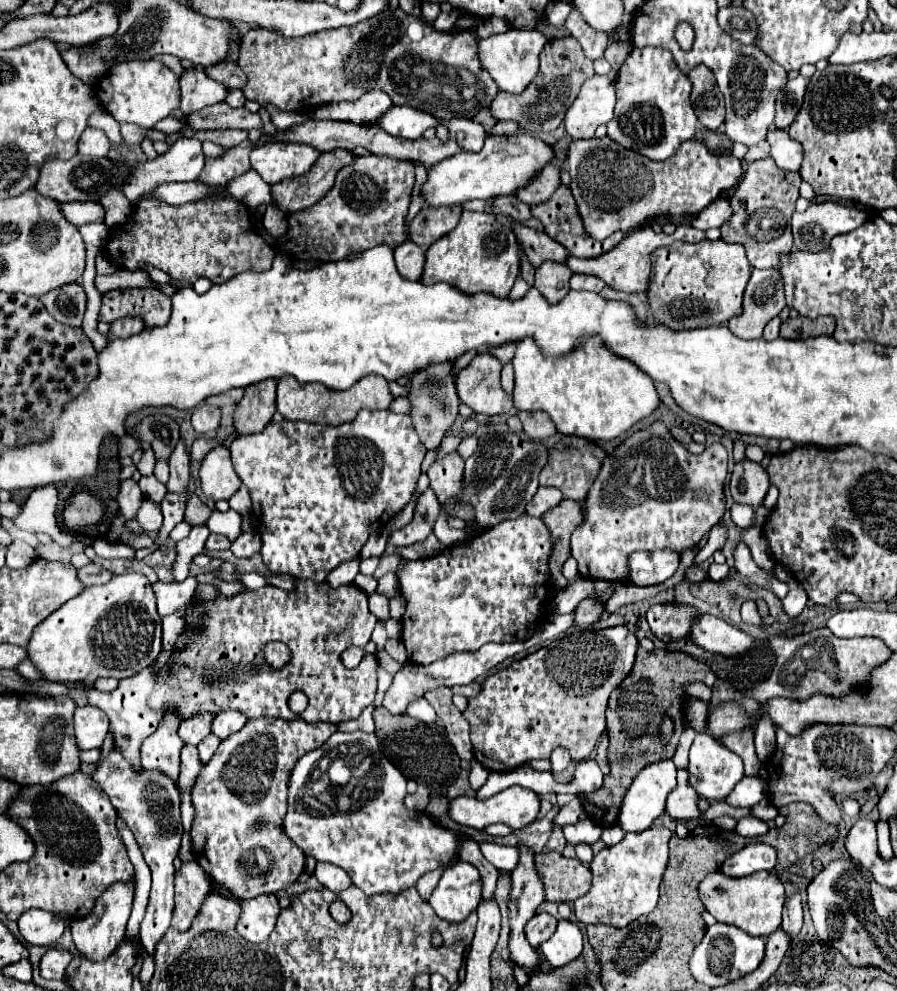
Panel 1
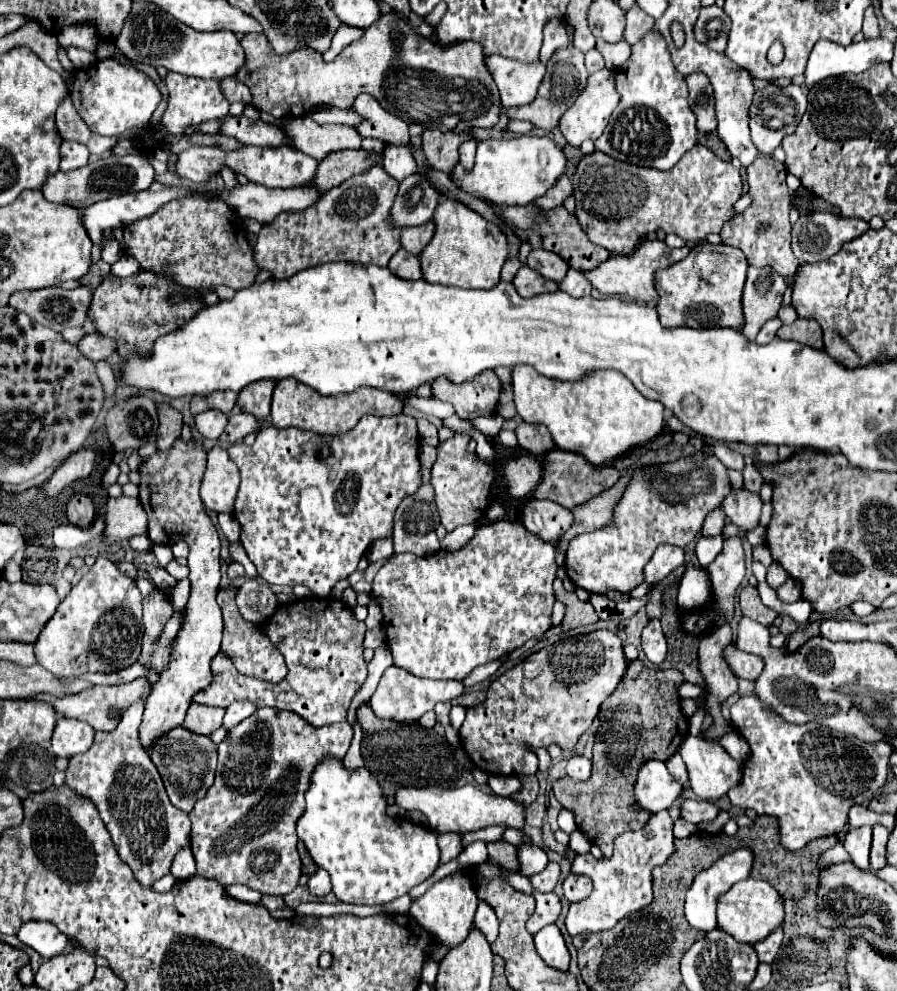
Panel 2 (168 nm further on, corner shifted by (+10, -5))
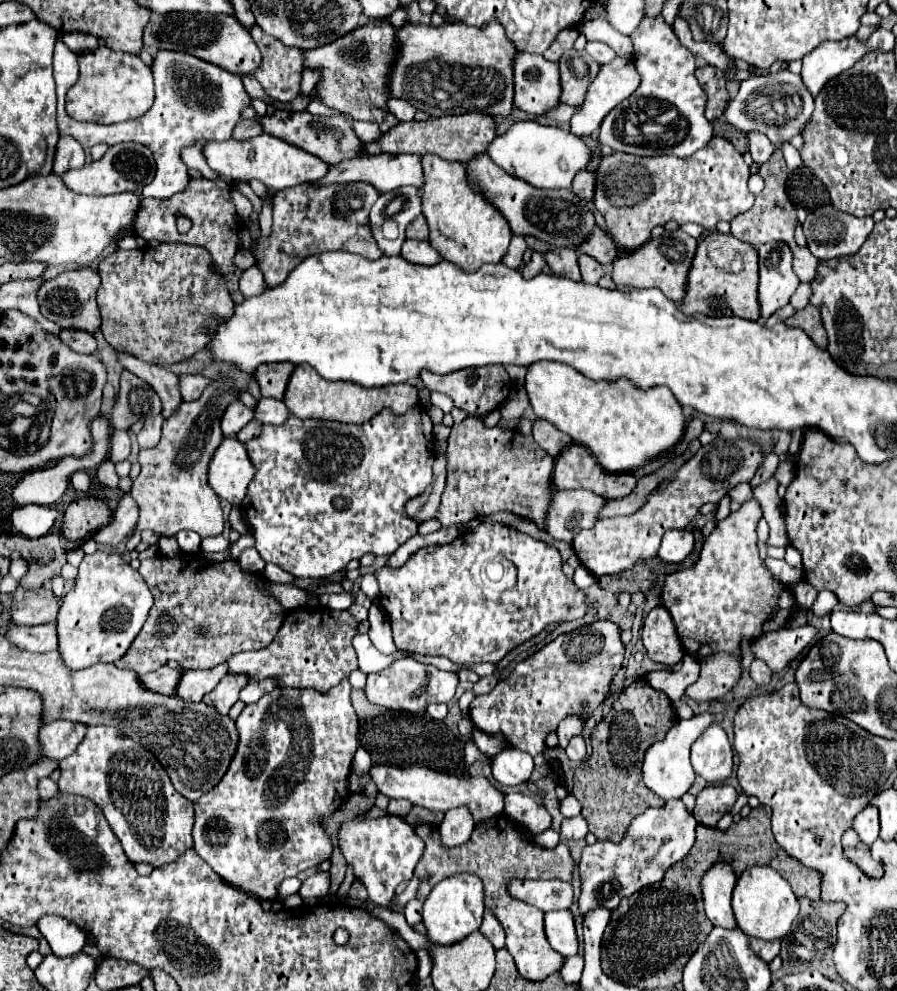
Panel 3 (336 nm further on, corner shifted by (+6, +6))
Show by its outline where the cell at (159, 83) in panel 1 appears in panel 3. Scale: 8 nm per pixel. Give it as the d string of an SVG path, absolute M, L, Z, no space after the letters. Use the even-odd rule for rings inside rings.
M99 47L93 53L79 55L79 81L67 93L67 113L77 121L121 123L141 117L153 105L153 99L153 73L139 57Z

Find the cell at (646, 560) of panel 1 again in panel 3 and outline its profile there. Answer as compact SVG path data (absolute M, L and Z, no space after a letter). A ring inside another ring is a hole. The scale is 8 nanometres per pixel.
M667 530L662 538L657 556L668 563L681 563L693 549L695 539L691 531Z

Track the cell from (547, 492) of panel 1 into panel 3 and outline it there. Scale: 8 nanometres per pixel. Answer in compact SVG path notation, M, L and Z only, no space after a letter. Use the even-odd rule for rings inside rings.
M585 489L555 491L545 513L545 531L557 541L571 543L579 531L591 529L603 503L603 497Z

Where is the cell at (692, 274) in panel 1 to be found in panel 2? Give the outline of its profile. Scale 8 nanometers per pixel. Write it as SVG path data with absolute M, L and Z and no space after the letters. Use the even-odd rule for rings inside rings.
M699 244L695 246L685 260L679 264L673 264L673 268L665 268L657 272L657 292L659 292L659 302L657 302L657 312L659 320L665 328L675 328L675 326L689 326L689 328L743 328L745 316L741 310L741 294L743 294L743 284L747 276L747 258L739 248L727 246L727 244Z

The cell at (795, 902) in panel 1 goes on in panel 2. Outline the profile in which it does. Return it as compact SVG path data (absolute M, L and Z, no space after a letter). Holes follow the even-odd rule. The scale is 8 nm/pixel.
M783 930L773 932L767 940L761 940L759 944L755 944L753 948L757 952L759 962L769 962L771 964L775 960L775 954L777 954L779 946L781 946L781 940L783 940Z

